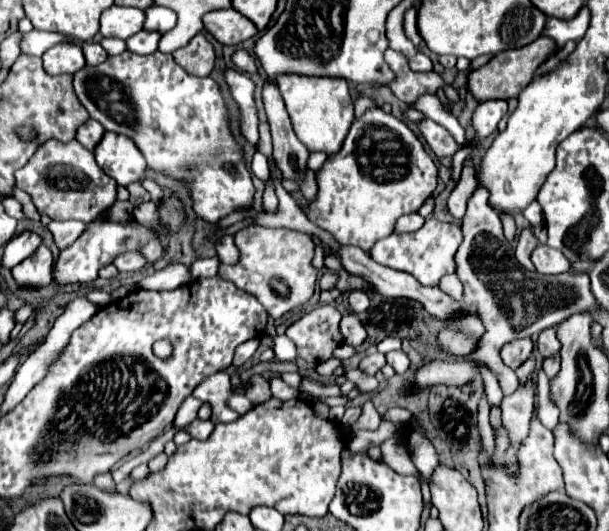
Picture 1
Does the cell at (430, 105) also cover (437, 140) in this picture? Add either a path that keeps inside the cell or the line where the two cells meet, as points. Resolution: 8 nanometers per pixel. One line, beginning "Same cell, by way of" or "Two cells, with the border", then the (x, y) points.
Two cells, with the border (426, 118), (444, 126), (454, 136), (456, 142), (463, 147)

